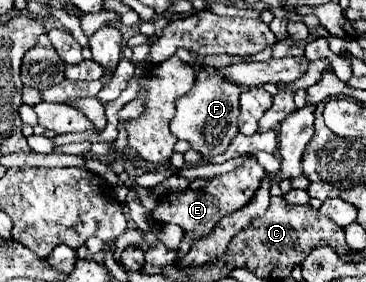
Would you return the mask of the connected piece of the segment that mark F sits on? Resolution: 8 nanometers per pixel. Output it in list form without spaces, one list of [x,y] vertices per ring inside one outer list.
[[[202,68],[196,74],[194,88],[186,92],[186,96],[176,100],[176,114],[170,120],[170,130],[176,138],[188,140],[194,150],[202,152],[204,158],[212,158],[222,154],[230,140],[238,134],[238,114],[240,114],[240,88],[238,84],[230,84],[226,78],[218,76],[218,72],[208,72]]]

